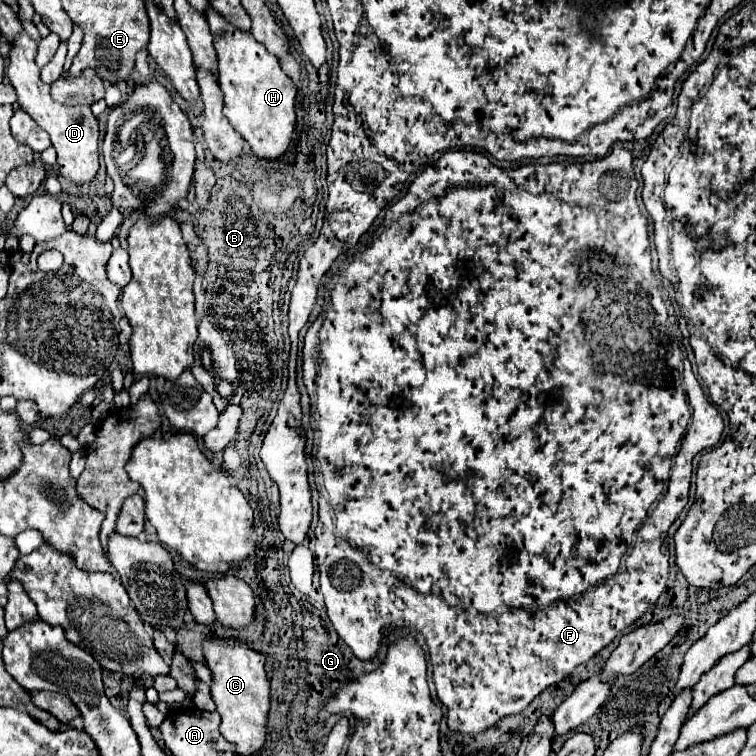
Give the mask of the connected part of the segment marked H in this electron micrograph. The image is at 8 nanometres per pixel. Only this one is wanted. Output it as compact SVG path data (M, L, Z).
M213 8L209 10L207 22L211 26L213 44L219 58L219 86L225 94L223 114L229 118L231 126L247 140L249 148L257 158L277 160L281 158L295 132L295 96L297 88L291 78L281 70L279 60L257 44L251 34L239 32L233 24L223 20Z

